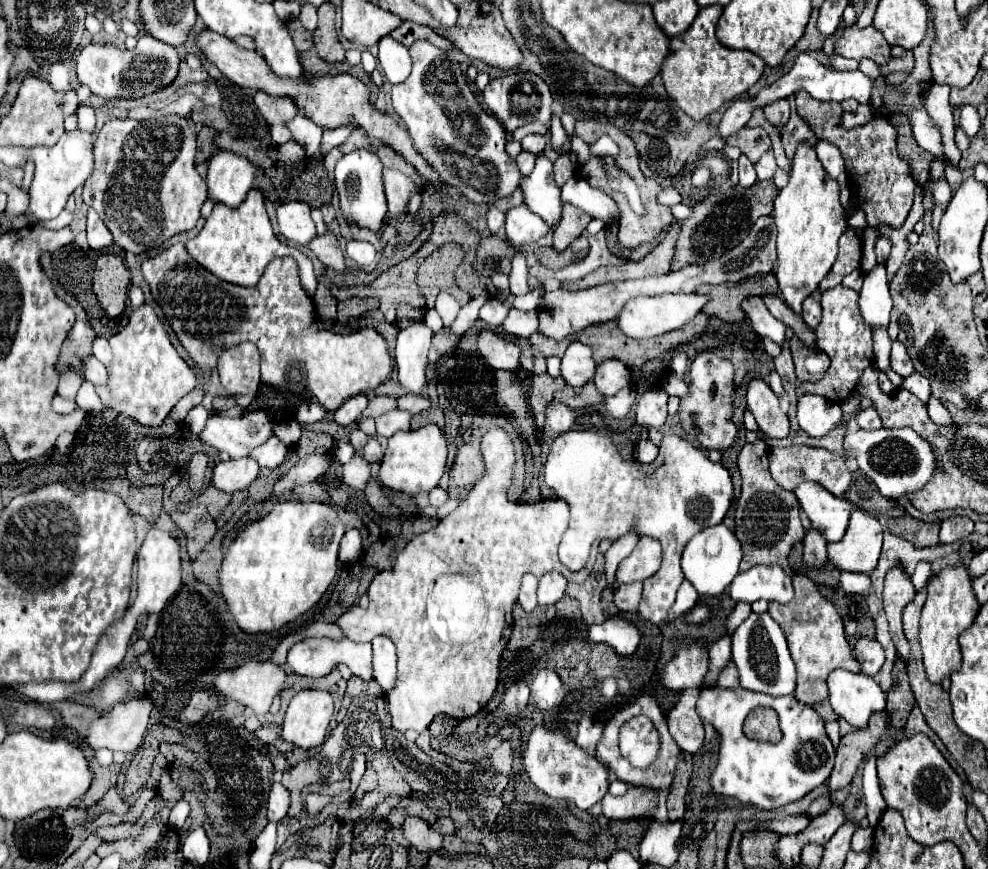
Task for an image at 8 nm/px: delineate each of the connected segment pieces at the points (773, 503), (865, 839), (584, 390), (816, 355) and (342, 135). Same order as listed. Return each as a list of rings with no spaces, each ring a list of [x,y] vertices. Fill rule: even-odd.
[[[756,440],[756,444],[744,444],[738,454],[738,470],[742,476],[742,494],[736,502],[734,534],[744,550],[740,568],[752,568],[756,564],[778,564],[788,576],[792,576],[794,572],[788,564],[788,554],[792,544],[800,542],[804,536],[796,496],[772,480],[768,470],[768,446],[762,440]]]
[[[868,826],[868,828],[858,828],[852,836],[852,850],[854,852],[864,852],[864,850],[870,850],[872,848],[872,842],[874,842],[874,828]]]
[[[588,382],[582,388],[570,388],[566,386],[564,390],[554,394],[554,402],[566,404],[568,408],[582,408],[582,406],[594,406],[602,402],[602,394],[596,390],[594,382]]]
[[[792,336],[788,342],[790,342],[798,380],[800,382],[820,380],[830,366],[830,358],[824,352],[818,352],[816,346],[804,346],[796,336]]]
[[[340,126],[340,128],[334,128],[334,130],[324,130],[322,140],[320,140],[320,150],[324,150],[324,154],[328,154],[334,146],[340,146],[350,136],[350,132],[354,128],[356,126]]]

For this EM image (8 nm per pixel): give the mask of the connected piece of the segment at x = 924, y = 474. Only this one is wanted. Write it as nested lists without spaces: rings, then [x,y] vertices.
[[[848,426],[844,434],[844,450],[848,458],[854,458],[858,462],[858,468],[878,486],[880,494],[884,494],[886,498],[896,498],[920,490],[936,470],[932,448],[910,428],[862,430],[856,426]]]

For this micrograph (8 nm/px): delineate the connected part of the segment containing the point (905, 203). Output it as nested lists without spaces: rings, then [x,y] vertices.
[[[796,90],[796,110],[800,118],[812,128],[818,140],[828,140],[838,146],[846,160],[846,174],[856,198],[858,208],[866,214],[870,226],[890,224],[894,228],[902,226],[914,200],[916,180],[908,170],[908,162],[904,162],[896,152],[896,128],[888,122],[886,116],[874,116],[864,126],[854,126],[850,130],[842,128],[842,106],[836,102],[820,102],[814,100],[806,90]]]

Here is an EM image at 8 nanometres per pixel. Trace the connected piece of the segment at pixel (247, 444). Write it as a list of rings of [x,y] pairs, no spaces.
[[[254,410],[238,418],[228,418],[224,414],[210,416],[206,430],[200,434],[202,442],[228,452],[232,458],[248,456],[252,448],[264,444],[270,436],[272,422],[264,410]]]

